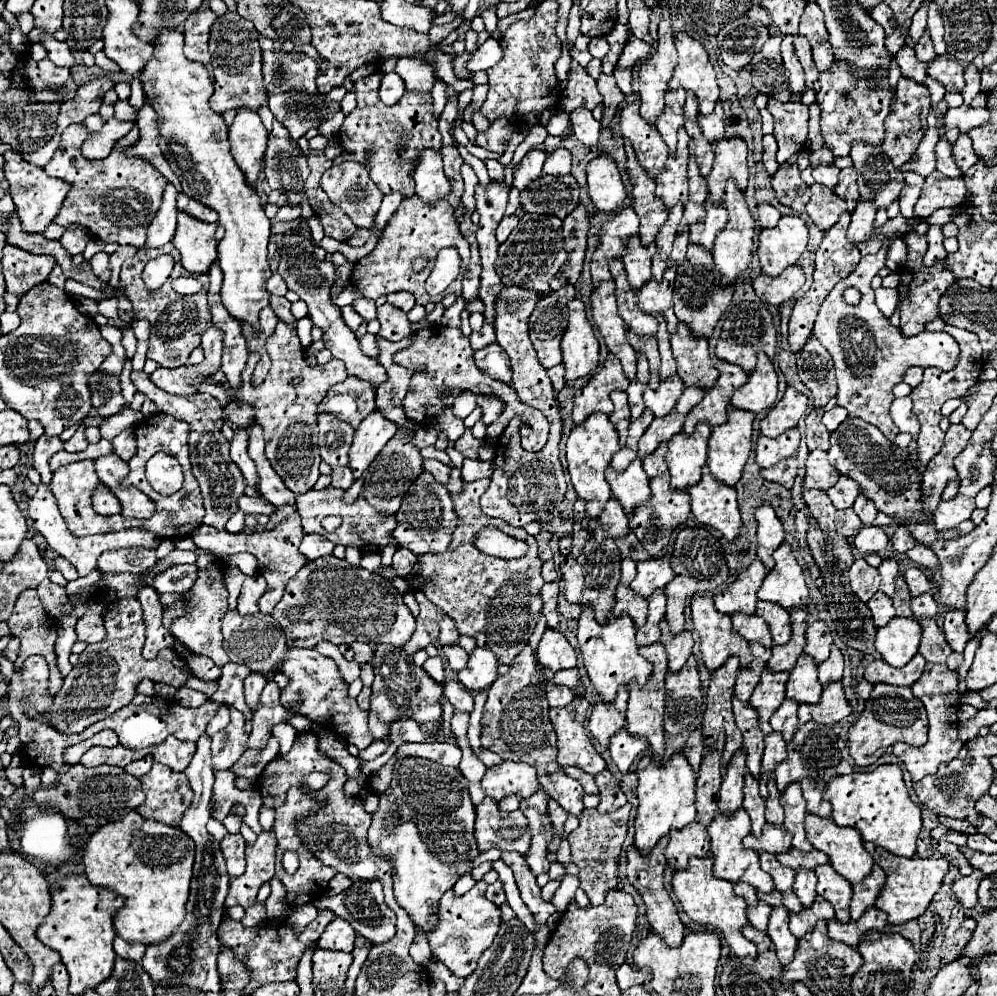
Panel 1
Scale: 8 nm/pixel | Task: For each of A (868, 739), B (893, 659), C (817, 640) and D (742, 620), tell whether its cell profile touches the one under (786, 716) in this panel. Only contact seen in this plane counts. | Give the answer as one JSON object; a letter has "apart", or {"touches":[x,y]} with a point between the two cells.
{"A":"apart","B":"apart","C":"apart","D":"apart"}

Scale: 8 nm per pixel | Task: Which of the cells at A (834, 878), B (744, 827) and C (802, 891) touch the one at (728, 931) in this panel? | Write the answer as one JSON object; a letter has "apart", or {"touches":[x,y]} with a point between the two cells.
{"A":"apart","B":{"touches":[717,876]},"C":"apart"}

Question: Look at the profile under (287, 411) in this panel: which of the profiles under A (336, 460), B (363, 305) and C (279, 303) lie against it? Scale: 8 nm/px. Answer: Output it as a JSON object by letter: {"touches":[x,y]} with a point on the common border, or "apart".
{"A":{"touches":[317,439]},"B":"apart","C":{"touches":[286,321]}}

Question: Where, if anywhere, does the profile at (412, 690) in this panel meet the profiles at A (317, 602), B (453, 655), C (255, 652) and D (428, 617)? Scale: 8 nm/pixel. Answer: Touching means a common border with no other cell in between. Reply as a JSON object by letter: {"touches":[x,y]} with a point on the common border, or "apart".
{"A":{"touches":[388,644]},"B":"apart","C":{"touches":[368,727]},"D":{"touches":[406,652]}}

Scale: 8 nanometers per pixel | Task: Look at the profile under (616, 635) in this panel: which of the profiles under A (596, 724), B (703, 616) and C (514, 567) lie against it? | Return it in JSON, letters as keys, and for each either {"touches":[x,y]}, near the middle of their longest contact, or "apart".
{"A":{"touches":[616,694]},"B":"apart","C":"apart"}

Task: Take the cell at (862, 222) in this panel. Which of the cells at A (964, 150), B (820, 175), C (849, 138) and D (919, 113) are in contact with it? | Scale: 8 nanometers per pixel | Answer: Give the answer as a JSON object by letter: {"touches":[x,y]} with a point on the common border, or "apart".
{"A":"apart","B":"apart","C":"apart","D":"apart"}

